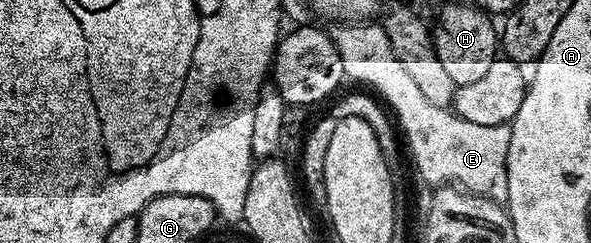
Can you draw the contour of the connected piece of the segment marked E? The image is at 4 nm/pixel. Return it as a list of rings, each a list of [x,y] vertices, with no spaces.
[[[337,23],[332,26],[331,36],[339,51],[339,59],[343,59],[345,77],[370,85],[365,87],[388,106],[403,134],[404,144],[407,149],[409,144],[413,152],[418,175],[430,187],[456,186],[466,193],[474,193],[500,203],[508,202],[507,151],[511,147],[509,125],[483,127],[480,123],[467,123],[467,119],[456,116],[452,108],[435,107],[435,103],[428,101],[423,91],[419,91],[411,75],[407,75],[403,63],[395,59],[387,31],[380,23]]]

